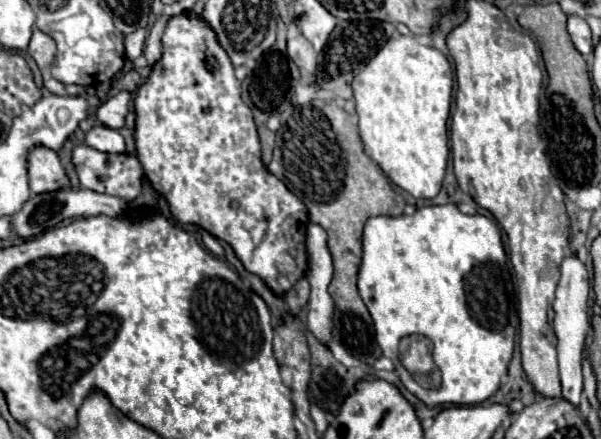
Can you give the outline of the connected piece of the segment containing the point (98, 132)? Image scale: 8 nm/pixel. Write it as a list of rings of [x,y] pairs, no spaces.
[[[105,125],[93,127],[85,133],[85,145],[105,151],[105,153],[125,153],[125,141],[117,129],[109,129]]]

